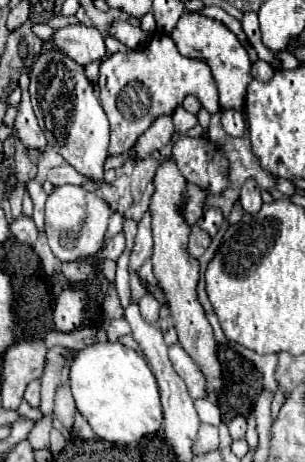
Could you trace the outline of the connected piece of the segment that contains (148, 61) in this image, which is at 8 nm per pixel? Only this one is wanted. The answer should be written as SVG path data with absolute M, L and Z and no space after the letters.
M155 34L151 44L143 50L115 52L101 62L99 96L101 106L111 122L109 154L119 156L127 152L139 134L143 134L159 116L171 116L181 106L187 94L201 98L209 114L219 110L217 86L207 62L199 58L185 58L167 34Z

